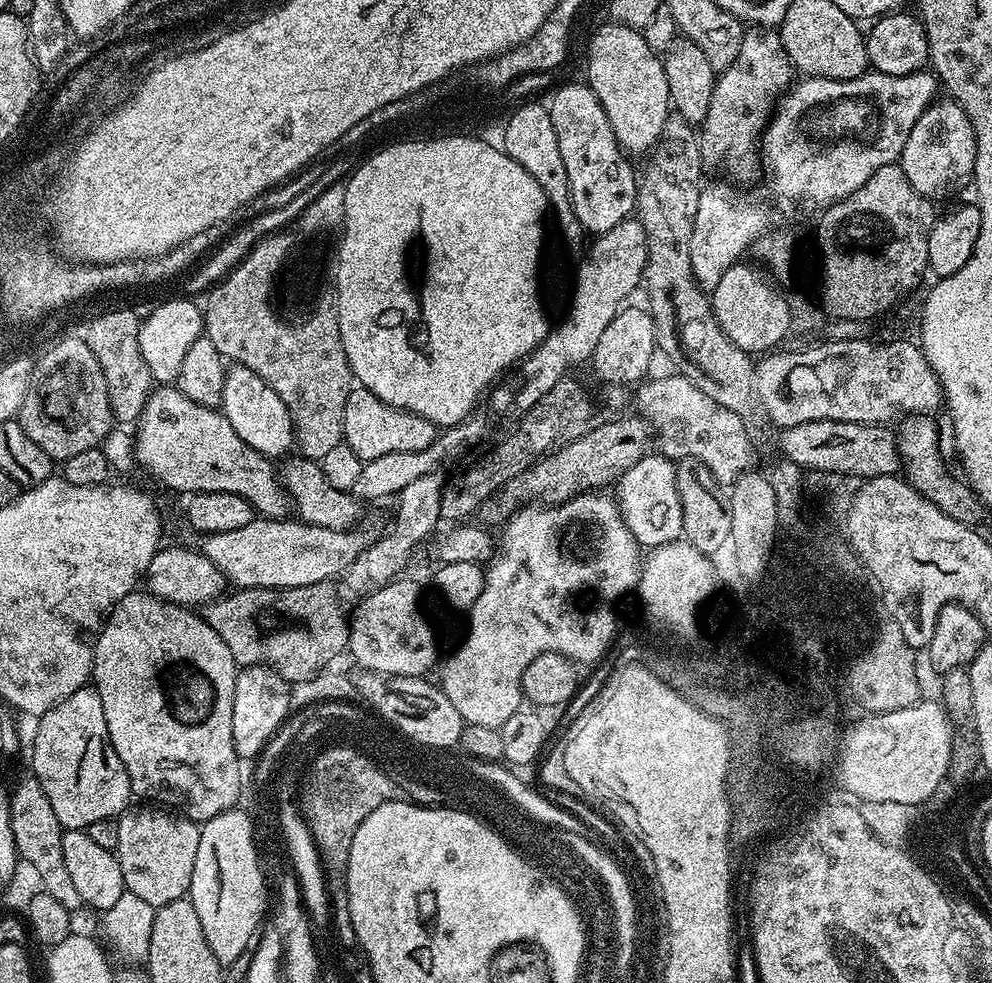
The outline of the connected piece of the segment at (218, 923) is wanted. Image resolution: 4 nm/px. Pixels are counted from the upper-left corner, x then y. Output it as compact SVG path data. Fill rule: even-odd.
M227 808L222 814L200 824L198 858L194 858L194 874L190 878L187 895L198 914L198 922L202 922L202 934L206 936L206 942L220 965L233 964L239 956L249 951L254 937L261 931L260 919L270 899L260 895L260 872L256 872L256 856L252 856L252 839L248 833L248 820L244 820L244 816L236 816L236 812Z

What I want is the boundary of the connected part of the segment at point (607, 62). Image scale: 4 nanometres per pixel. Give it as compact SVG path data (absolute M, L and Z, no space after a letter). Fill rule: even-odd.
M607 22L592 36L588 44L588 77L586 83L594 90L596 97L606 110L606 118L610 118L610 126L616 131L616 138L625 153L651 153L652 147L662 134L662 126L670 115L670 101L666 86L666 70L664 61L646 42L643 31L631 28L628 24Z

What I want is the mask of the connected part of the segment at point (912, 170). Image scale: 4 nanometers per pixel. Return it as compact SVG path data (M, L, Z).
M940 98L925 108L922 118L914 122L910 138L906 138L902 146L898 163L910 186L933 202L956 196L967 184L969 187L973 183L976 174L976 135L970 126L970 118L966 118L955 100Z

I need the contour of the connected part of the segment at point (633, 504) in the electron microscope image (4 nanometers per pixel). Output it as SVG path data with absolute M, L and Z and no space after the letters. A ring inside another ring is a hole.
M659 454L644 455L616 481L614 499L630 534L634 534L641 549L661 548L663 544L677 543L683 537L682 504L676 486L676 464L668 457Z

